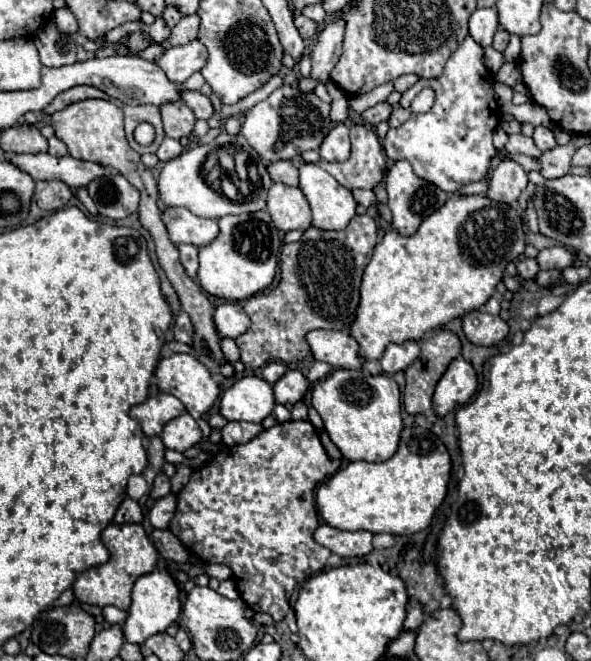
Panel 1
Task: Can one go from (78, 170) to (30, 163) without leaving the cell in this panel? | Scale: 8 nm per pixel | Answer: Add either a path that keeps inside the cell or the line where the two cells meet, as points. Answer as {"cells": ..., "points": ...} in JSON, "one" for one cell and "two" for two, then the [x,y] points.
{"cells":"one","points":[[78,171]]}

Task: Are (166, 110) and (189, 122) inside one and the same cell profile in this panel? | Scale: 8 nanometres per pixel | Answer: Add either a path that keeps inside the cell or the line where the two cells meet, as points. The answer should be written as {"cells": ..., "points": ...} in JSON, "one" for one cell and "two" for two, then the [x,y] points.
{"cells":"one","points":[[180,116]]}

